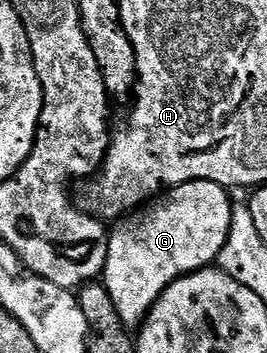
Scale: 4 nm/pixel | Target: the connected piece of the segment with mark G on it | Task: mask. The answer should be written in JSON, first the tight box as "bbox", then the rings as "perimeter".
{"bbox":[101,180,233,327],"perimeter":[[[205,180],[186,182],[171,187],[154,200],[130,211],[110,227],[101,285],[109,292],[113,308],[117,316],[121,316],[124,326],[138,327],[151,310],[151,305],[161,296],[161,292],[169,288],[169,284],[173,284],[187,274],[208,269],[218,259],[221,248],[225,248],[225,240],[229,236],[231,227],[233,199],[227,194],[230,193],[215,182]]]}

